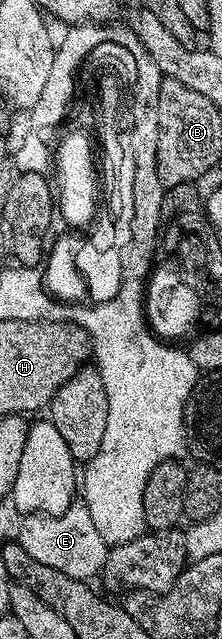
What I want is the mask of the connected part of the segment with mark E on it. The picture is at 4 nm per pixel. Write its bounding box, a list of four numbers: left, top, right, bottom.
[16,501,108,581]

